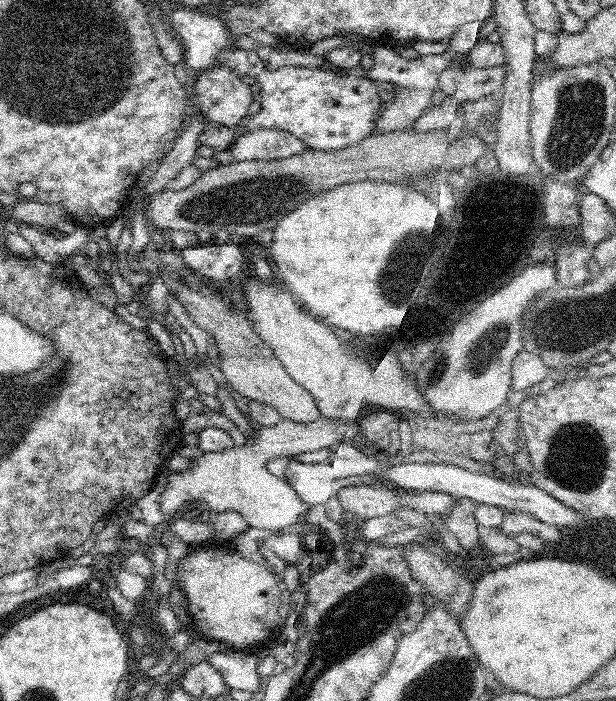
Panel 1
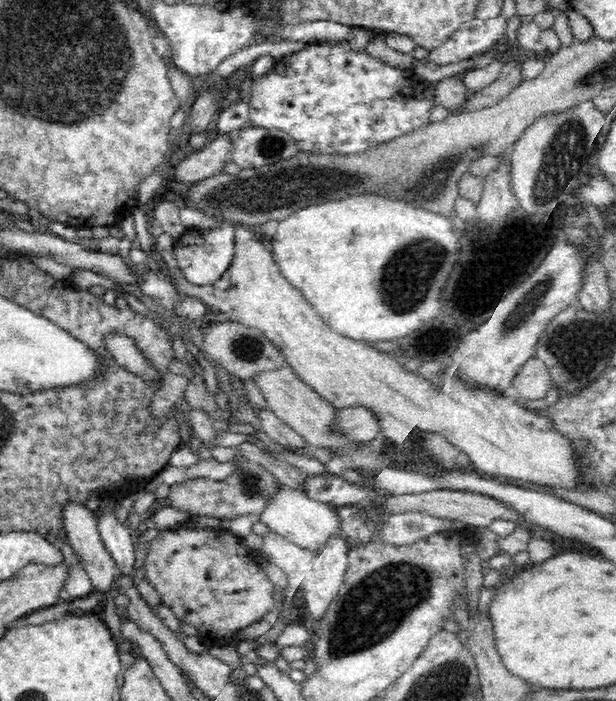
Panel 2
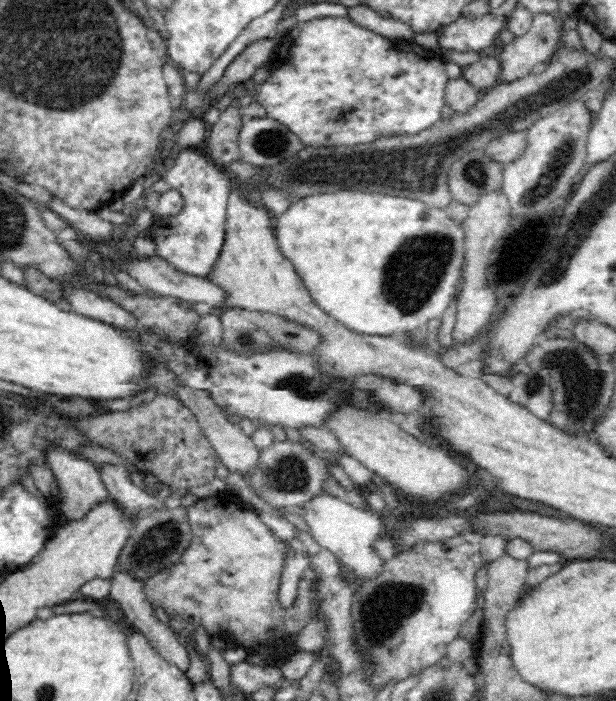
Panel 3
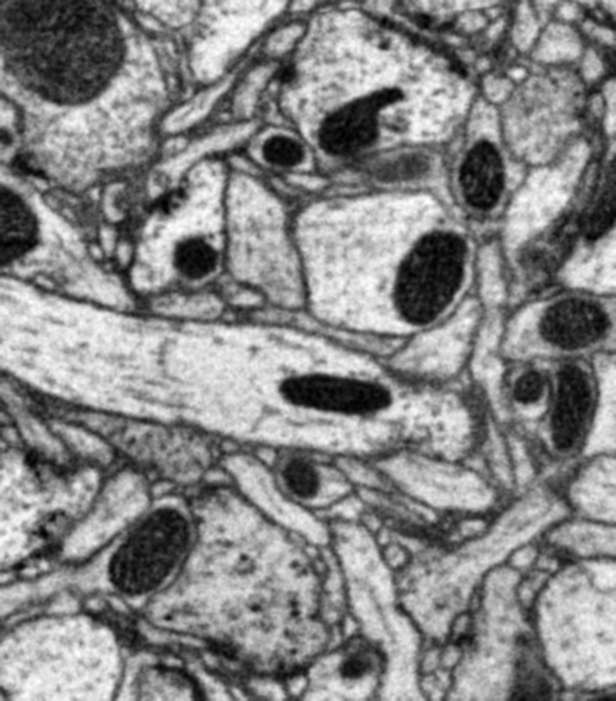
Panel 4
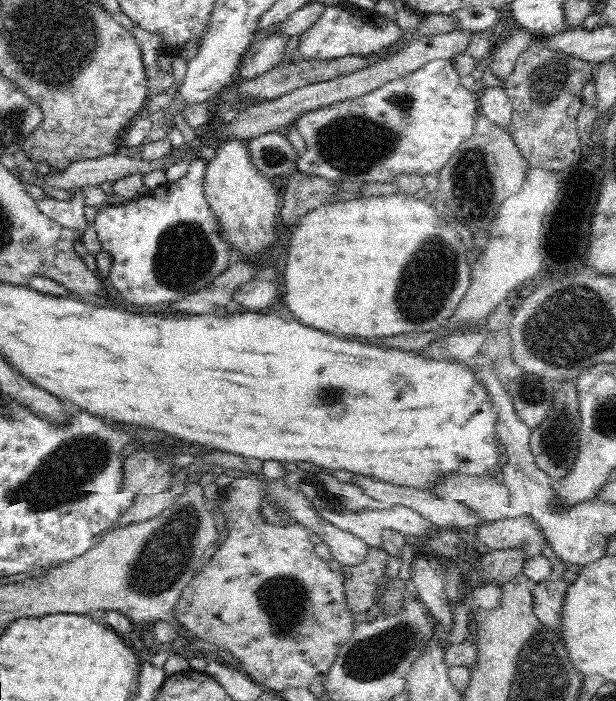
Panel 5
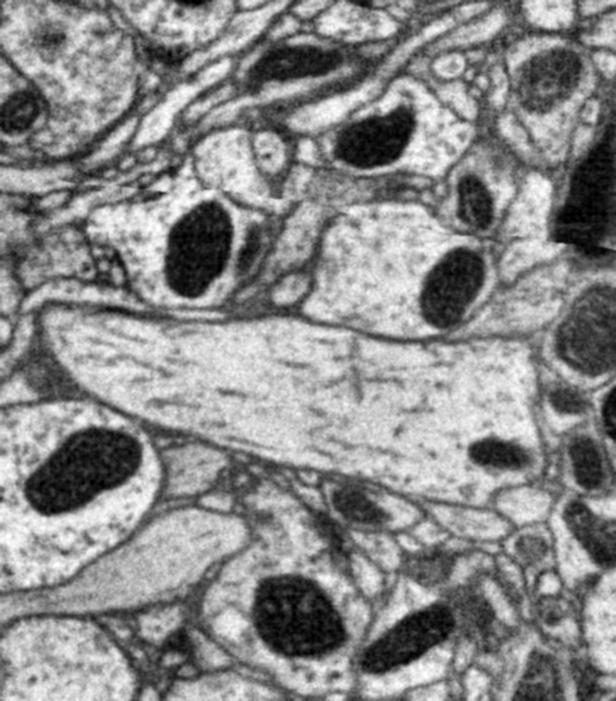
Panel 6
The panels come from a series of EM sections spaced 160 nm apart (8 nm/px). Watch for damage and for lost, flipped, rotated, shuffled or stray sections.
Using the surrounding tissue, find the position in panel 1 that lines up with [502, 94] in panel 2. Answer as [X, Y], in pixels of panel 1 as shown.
[512, 71]

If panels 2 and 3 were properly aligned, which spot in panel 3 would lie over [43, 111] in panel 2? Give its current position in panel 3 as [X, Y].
[41, 100]

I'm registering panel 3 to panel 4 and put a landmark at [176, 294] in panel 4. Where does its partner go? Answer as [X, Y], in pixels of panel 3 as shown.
[167, 294]

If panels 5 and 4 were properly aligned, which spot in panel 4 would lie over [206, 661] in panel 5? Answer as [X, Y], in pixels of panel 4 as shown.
[197, 661]

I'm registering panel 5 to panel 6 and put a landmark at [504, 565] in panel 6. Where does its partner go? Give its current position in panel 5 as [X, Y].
[503, 563]

